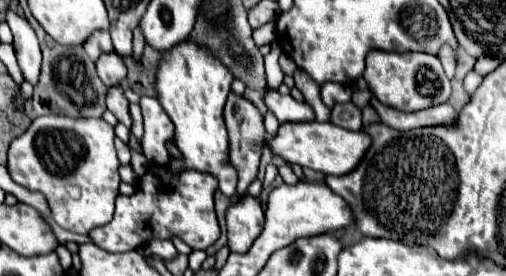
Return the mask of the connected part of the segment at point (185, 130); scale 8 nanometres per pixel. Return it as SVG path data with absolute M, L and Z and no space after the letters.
M184 41L174 49L162 53L162 65L158 67L156 75L156 89L158 101L176 125L174 131L174 145L182 153L182 159L170 161L170 171L174 175L194 169L209 173L218 179L218 189L232 197L236 193L236 169L229 163L228 131L224 125L224 103L230 93L232 73L206 49Z

